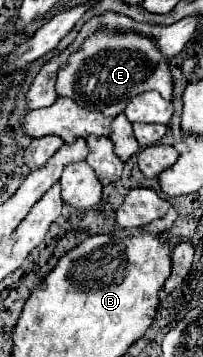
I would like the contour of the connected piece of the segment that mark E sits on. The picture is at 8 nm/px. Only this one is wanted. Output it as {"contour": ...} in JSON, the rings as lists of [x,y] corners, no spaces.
{"contour":[[[92,32],[80,50],[70,54],[66,66],[58,70],[58,96],[72,98],[78,106],[98,110],[106,118],[124,112],[126,102],[142,92],[156,90],[164,100],[172,100],[172,72],[170,58],[160,52],[154,38],[138,32]]]}

